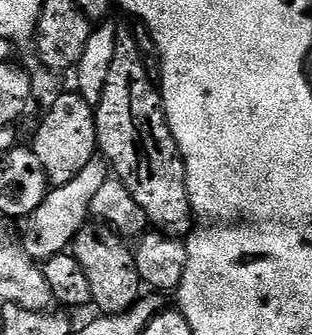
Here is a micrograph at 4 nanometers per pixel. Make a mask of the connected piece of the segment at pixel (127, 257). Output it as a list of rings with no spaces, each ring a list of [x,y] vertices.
[[[88,221],[85,223],[71,241],[70,253],[76,258],[78,265],[82,265],[82,269],[90,281],[92,303],[94,307],[97,307],[97,312],[105,315],[119,314],[129,309],[142,295],[142,284],[140,282],[140,274],[138,273],[138,265],[136,264],[136,256],[133,248],[131,246],[127,247],[124,243],[127,242],[119,233],[99,221]]]

